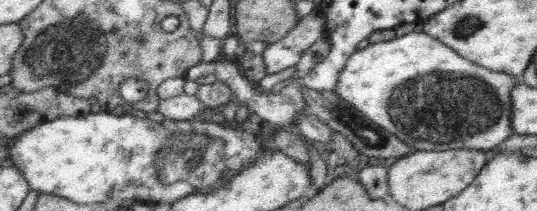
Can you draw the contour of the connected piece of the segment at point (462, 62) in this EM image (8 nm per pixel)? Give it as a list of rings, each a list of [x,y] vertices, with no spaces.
[[[423,31],[356,49],[334,93],[413,150],[493,149],[513,133],[511,89],[521,80],[469,62]]]

